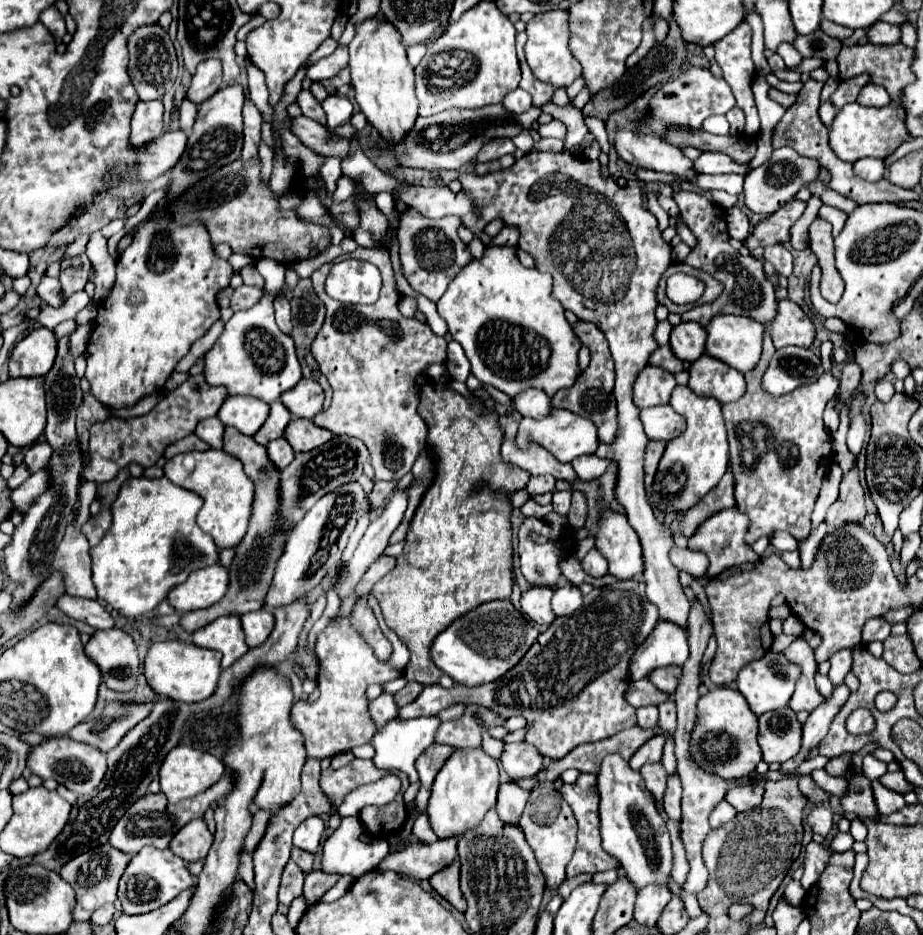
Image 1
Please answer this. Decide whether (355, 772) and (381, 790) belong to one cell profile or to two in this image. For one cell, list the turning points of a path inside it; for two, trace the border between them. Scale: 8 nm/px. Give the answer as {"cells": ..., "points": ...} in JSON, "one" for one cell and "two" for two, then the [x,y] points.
{"cells":"two","points":[[335,808],[341,805],[343,798],[351,790],[365,784],[377,782],[377,780],[386,776],[389,772]]}

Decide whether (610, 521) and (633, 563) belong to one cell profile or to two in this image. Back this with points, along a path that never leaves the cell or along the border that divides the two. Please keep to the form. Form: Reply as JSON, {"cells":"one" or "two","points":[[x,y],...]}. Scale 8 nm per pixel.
{"cells":"one","points":[[631,538]]}

